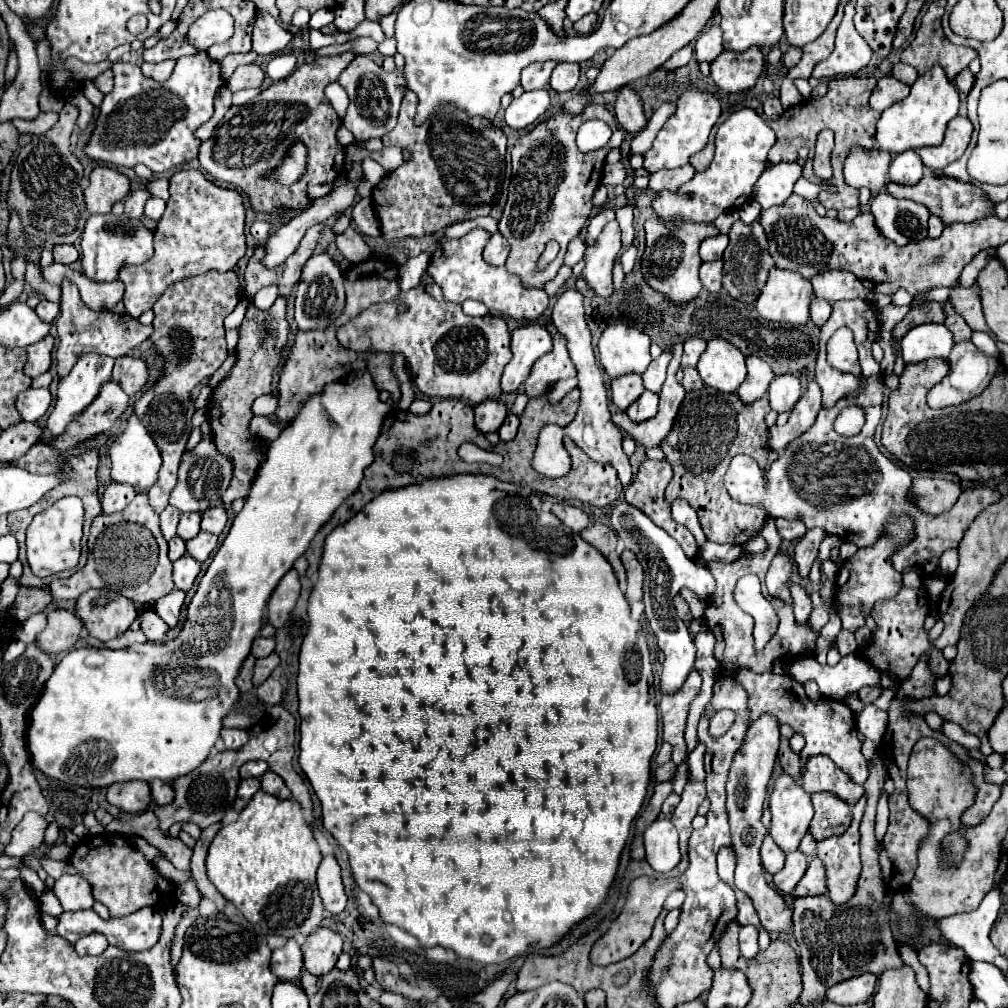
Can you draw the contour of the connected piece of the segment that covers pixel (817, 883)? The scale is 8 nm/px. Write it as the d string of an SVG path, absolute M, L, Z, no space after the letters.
M816 858L810 862L804 878L794 888L796 896L822 896L826 894L826 868Z

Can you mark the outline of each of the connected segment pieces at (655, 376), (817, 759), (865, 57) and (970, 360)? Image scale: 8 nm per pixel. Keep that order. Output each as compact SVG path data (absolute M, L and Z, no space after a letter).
M664 350L656 360L650 362L650 366L646 368L646 372L642 374L644 386L646 386L648 390L660 392L662 382L664 382L664 378L666 378L666 366L668 366L670 358L672 358L672 352L670 352L670 350Z
M814 756L812 760L804 762L800 784L808 794L832 792L850 806L854 806L864 794L864 788L854 780L848 780L848 776L840 772L832 760L828 760L828 756Z
M848 2L844 10L844 18L836 32L836 46L834 52L816 64L812 76L818 80L830 80L834 76L850 76L856 74L860 68L864 68L872 56L870 46L864 42L864 38L854 28L854 2Z
M960 342L960 344L954 344L954 348L948 356L948 364L950 364L950 372L944 376L944 380L940 384L936 384L927 394L927 403L932 408L956 406L956 404L968 402L970 398L982 394L996 372L998 360L980 352L972 342Z

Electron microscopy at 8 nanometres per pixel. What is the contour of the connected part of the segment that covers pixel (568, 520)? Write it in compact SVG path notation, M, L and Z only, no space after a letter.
M562 502L554 504L554 506L552 506L552 512L554 512L572 532L582 532L582 530L588 526L588 522L590 522L590 518L588 518L580 508L574 508L574 506L568 506L568 504L562 504Z

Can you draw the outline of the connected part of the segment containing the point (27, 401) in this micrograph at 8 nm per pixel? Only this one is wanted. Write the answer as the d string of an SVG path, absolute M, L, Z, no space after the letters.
M29 387L18 394L15 406L24 422L36 422L48 410L50 402L52 402L52 394L48 392L48 388Z

